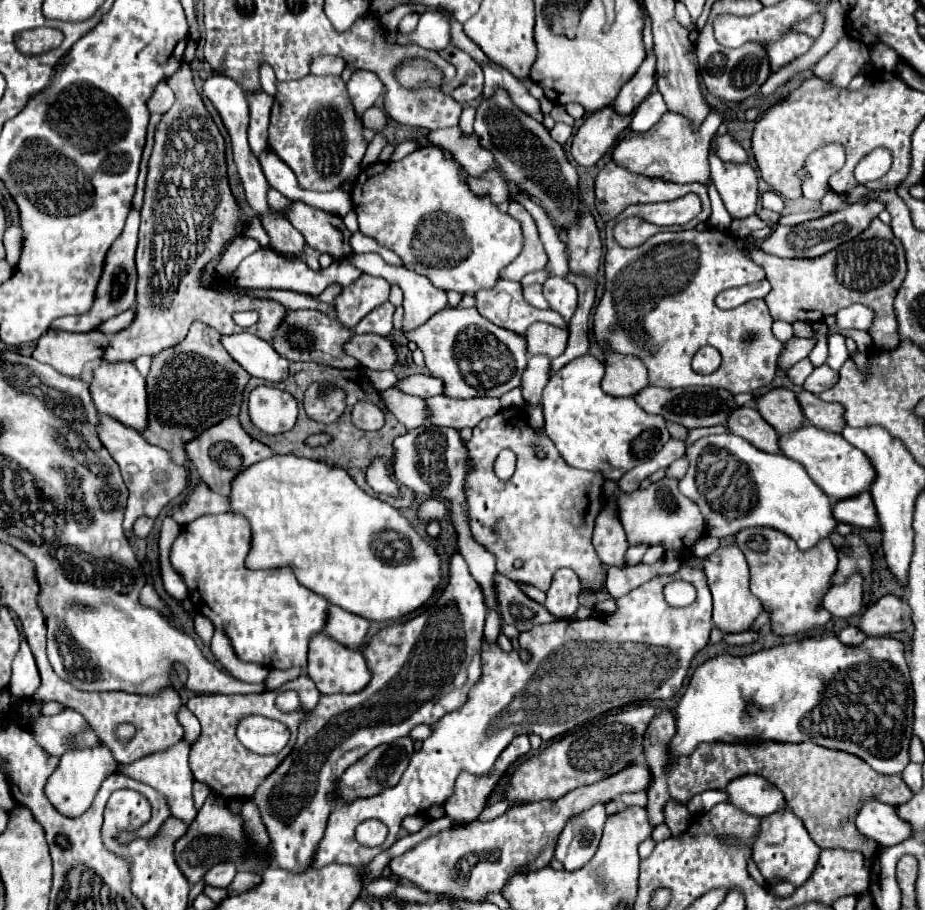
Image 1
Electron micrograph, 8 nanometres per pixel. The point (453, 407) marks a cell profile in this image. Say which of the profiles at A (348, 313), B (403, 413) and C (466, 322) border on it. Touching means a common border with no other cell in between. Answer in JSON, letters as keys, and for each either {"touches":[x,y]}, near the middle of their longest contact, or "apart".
{"A":"apart","B":{"touches":[429,410]},"C":{"touches":[471,397]}}

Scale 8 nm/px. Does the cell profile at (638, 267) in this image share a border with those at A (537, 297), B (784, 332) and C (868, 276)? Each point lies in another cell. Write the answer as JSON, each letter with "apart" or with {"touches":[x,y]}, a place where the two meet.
{"A":"apart","B":{"touches":[774,334]},"C":{"touches":[751,259]}}

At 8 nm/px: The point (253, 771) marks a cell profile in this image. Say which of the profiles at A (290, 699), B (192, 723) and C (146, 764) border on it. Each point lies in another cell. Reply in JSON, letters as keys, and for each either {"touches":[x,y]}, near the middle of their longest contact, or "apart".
{"A":{"touches":[288,710]},"B":{"touches":[198,721]},"C":{"touches":[188,763]}}

